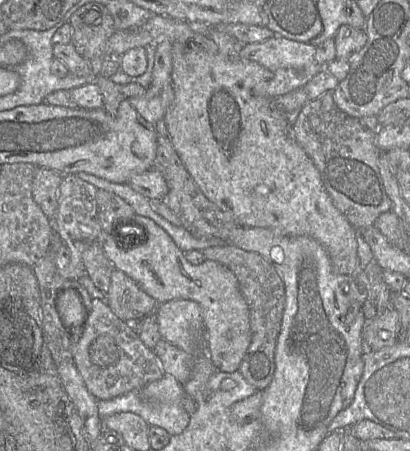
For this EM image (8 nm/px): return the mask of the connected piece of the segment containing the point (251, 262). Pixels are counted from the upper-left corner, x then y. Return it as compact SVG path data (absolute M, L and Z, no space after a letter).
M233 244L208 247L202 252L206 260L216 261L229 268L239 282L249 307L251 342L238 371L258 391L264 390L271 383L275 372L275 349L285 308L284 282L274 266L256 252L243 250Z

